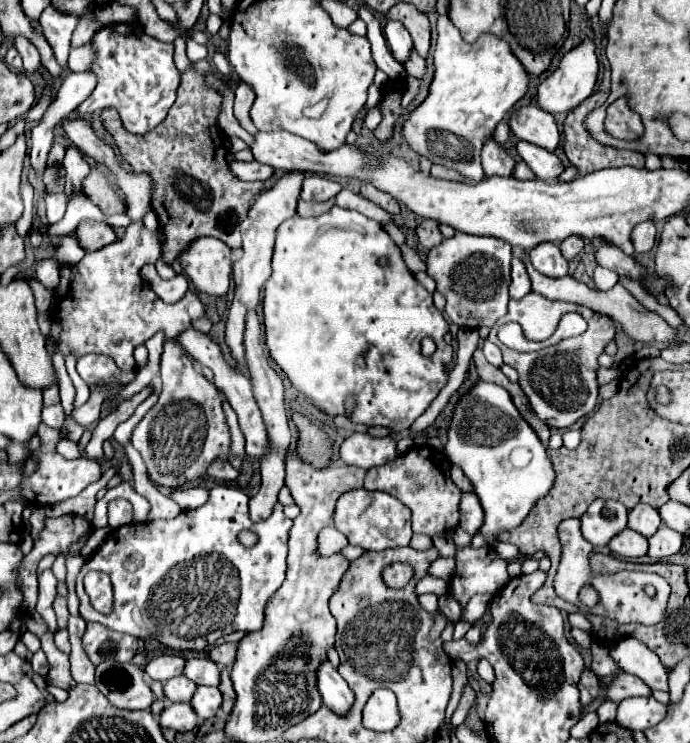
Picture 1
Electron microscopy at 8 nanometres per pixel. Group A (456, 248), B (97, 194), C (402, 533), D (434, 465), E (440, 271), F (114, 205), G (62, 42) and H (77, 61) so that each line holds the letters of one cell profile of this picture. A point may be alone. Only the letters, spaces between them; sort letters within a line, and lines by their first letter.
A E
B F
C
D
G
H

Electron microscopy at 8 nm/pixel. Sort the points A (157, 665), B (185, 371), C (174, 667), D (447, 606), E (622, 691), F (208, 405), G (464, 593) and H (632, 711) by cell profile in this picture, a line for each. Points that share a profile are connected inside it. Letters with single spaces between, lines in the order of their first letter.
A C
B F
D
E
G
H

